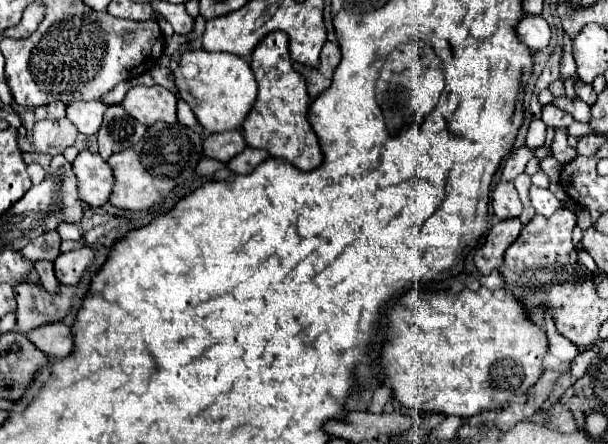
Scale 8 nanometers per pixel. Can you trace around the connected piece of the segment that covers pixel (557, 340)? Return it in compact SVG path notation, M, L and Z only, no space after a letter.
M548 309L544 311L543 330L546 332L549 340L549 350L543 363L545 369L555 370L561 363L571 363L581 353L581 350L576 345L556 331Z

